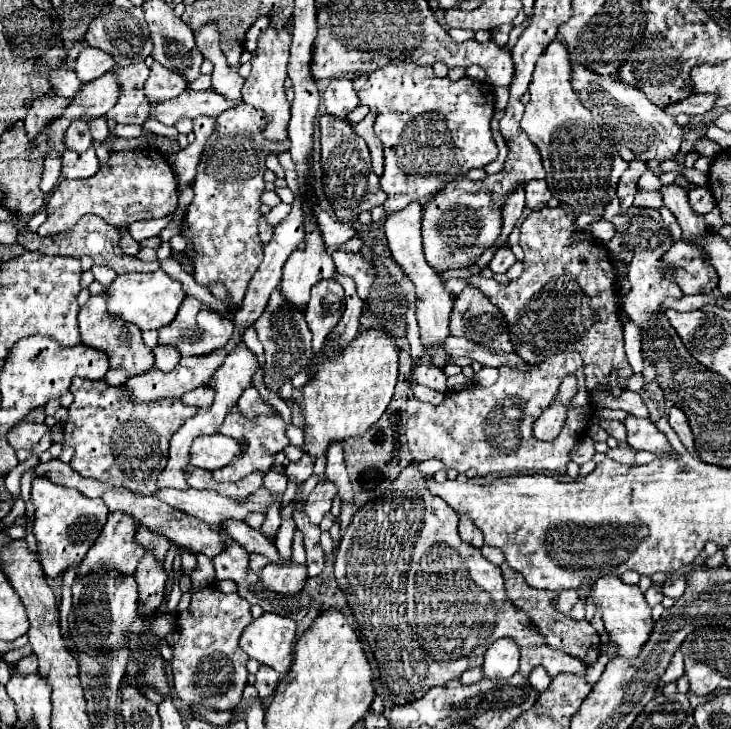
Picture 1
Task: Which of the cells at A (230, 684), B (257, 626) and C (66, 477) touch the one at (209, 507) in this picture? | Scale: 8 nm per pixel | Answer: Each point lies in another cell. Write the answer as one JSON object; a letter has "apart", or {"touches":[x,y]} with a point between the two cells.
{"A":"apart","B":"apart","C":{"touches":[183,511]}}

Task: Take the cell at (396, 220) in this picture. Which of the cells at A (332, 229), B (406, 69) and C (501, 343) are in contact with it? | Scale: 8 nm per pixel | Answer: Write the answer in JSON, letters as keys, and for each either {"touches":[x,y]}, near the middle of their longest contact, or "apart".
{"A":"apart","B":{"touches":[406,206]},"C":{"touches":[450,316]}}

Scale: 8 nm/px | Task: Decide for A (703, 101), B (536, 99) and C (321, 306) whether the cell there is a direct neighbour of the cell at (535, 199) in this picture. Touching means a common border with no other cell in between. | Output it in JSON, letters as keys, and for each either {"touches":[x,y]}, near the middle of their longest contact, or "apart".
{"A":"apart","B":{"touches":[548,188]},"C":"apart"}

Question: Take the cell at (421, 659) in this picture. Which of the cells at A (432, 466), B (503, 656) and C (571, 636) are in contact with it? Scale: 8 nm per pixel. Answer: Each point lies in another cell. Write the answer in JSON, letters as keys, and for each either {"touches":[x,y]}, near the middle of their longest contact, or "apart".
{"A":{"touches":[420,471]},"B":{"touches":[502,638]},"C":{"touches":[536,624]}}

